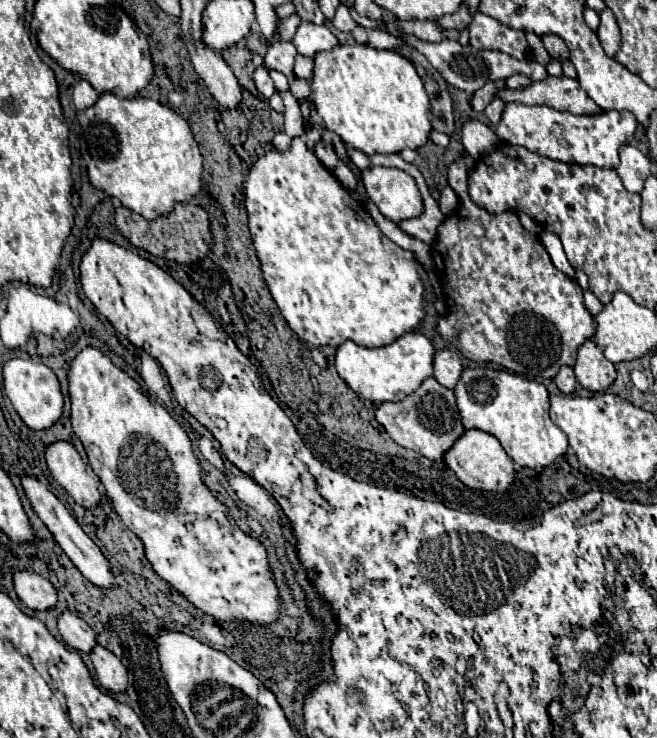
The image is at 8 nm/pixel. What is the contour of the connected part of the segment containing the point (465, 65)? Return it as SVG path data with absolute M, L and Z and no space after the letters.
M407 40L407 44L415 46L429 62L431 66L447 80L447 84L473 94L475 90L483 88L485 82L489 80L499 80L499 78L509 78L511 74L523 74L529 76L531 80L545 80L547 78L547 70L537 64L537 62L527 62L527 60L517 60L511 58L503 52L495 52L495 50L477 50L471 44L461 46L457 40L441 40L437 44L419 44L419 40Z

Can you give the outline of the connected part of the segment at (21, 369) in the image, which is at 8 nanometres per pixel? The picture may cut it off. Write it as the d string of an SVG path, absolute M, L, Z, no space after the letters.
M13 358L3 366L3 384L5 392L21 416L21 420L31 428L31 430L45 430L51 428L63 412L63 394L59 388L59 380L53 374L51 368L47 368L41 362L33 360L23 360L23 358Z

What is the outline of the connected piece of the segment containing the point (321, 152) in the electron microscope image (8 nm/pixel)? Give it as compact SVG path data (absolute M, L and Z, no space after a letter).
M317 142L315 156L319 158L319 162L321 162L323 166L331 166L331 168L335 168L335 164L341 159L340 154L333 152L333 146L325 146L325 144L321 144L321 142Z

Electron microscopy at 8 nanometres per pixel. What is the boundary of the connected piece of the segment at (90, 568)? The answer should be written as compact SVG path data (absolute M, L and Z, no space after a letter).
M21 474L21 486L25 490L25 496L29 498L35 514L45 522L45 526L51 530L51 534L55 536L55 540L59 542L59 546L65 550L65 554L71 558L71 562L79 568L79 572L91 580L93 584L101 586L101 588L109 588L113 586L113 572L111 572L111 566L109 562L105 560L105 556L101 554L101 550L97 548L97 544L83 532L83 528L77 524L77 520L71 516L71 512L59 502L59 498L47 490L47 486L43 486L37 478L29 476L29 474Z

